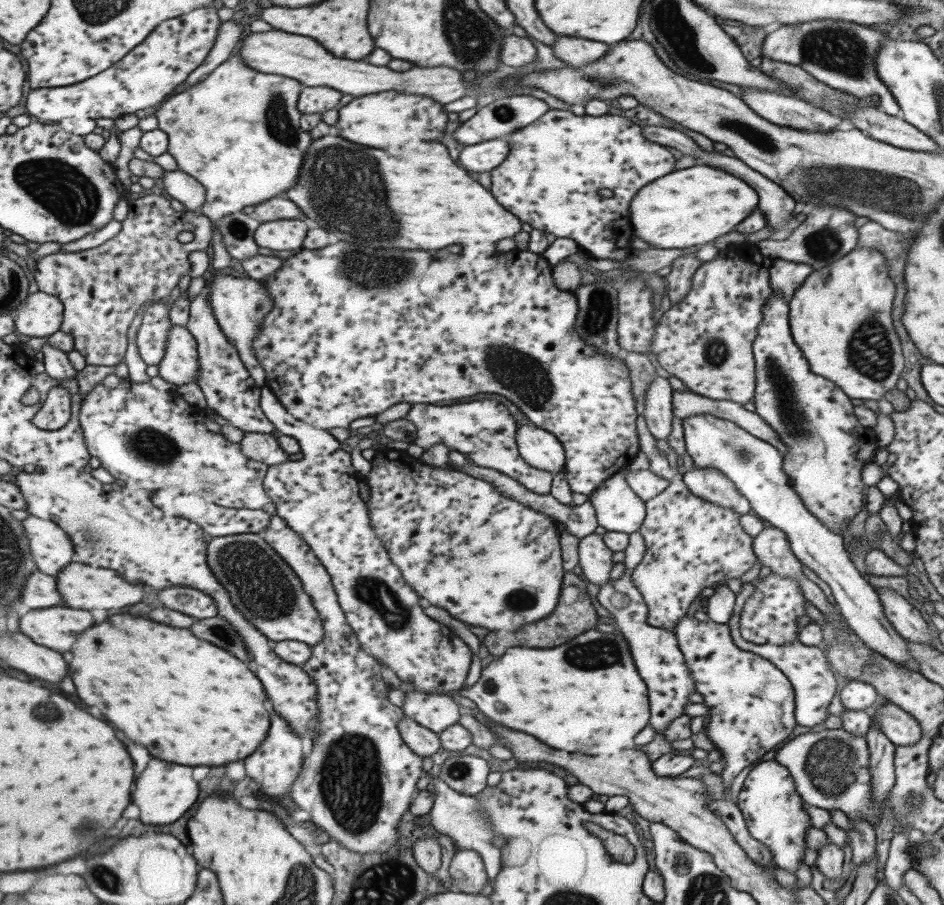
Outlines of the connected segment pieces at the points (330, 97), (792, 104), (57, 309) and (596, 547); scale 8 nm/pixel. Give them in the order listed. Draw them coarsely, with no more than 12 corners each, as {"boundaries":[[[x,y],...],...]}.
{"boundaries":[[[303,86],[299,114],[323,114],[342,94],[325,86]],[[741,87],[761,118],[829,132],[841,117],[795,96]],[[36,291],[12,311],[13,329],[29,338],[59,331],[62,304]],[[594,533],[580,538],[577,569],[591,584],[605,584],[612,552]]]}

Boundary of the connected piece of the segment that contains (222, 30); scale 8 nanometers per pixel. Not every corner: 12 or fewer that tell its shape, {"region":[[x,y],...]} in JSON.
{"region":[[220,24],[205,60],[178,89],[201,82],[241,40],[241,25]]}

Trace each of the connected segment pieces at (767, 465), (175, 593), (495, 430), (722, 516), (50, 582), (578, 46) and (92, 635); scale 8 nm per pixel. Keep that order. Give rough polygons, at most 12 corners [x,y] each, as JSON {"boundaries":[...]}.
{"boundaries":[[[682,420],[695,467],[715,468],[787,535],[854,636],[919,674],[872,586],[811,515],[782,454],[730,420]],[[165,588],[159,602],[193,618],[211,618],[211,596],[195,588]],[[495,400],[411,405],[411,444],[443,444],[468,462],[549,494],[529,466],[515,422]],[[637,415],[665,479],[644,503],[630,579],[646,621],[671,631],[707,586],[756,556],[740,515],[689,492]],[[27,576],[20,610],[64,606],[55,577]],[[557,36],[549,47],[573,67],[599,59],[608,44]],[[139,616],[71,648],[87,706],[153,758],[221,766],[265,740],[261,682]]]}

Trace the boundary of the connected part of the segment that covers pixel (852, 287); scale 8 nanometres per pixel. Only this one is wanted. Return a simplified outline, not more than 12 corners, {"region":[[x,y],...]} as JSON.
{"region":[[855,247],[788,300],[810,372],[849,400],[903,356],[885,255]]}

